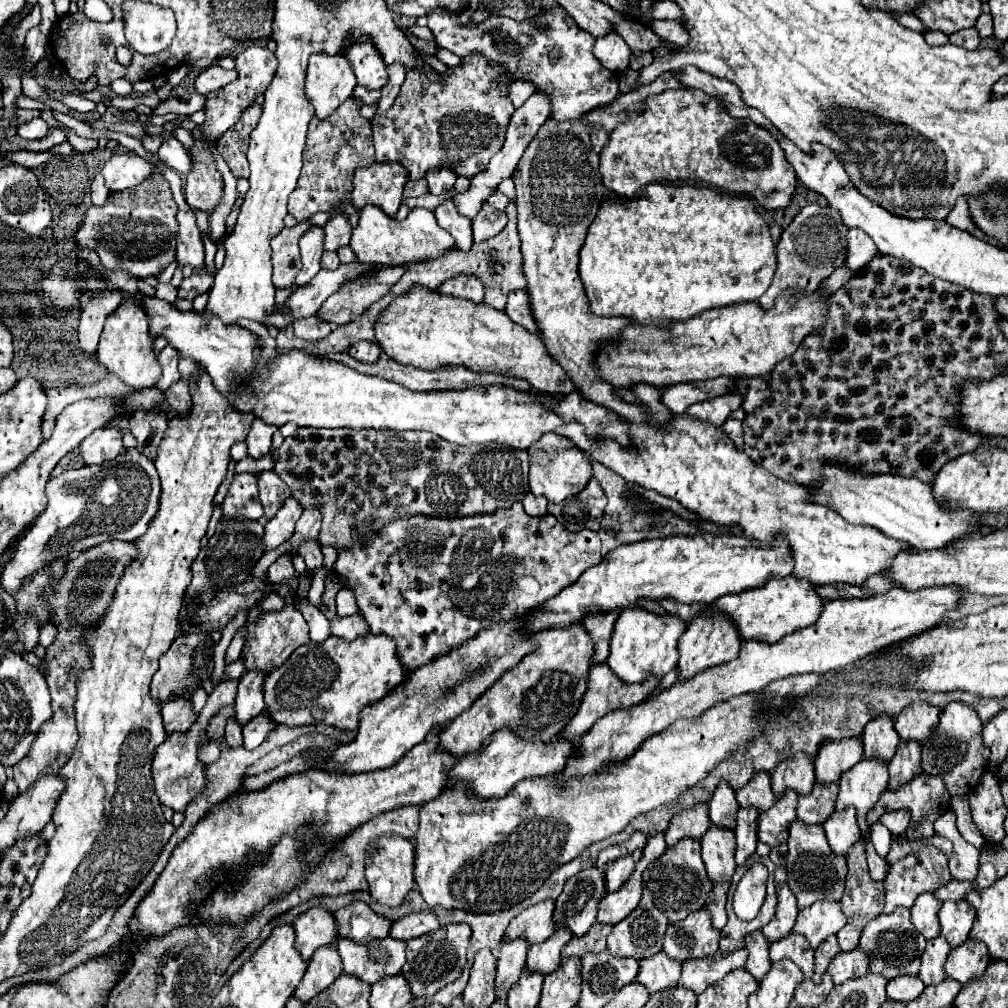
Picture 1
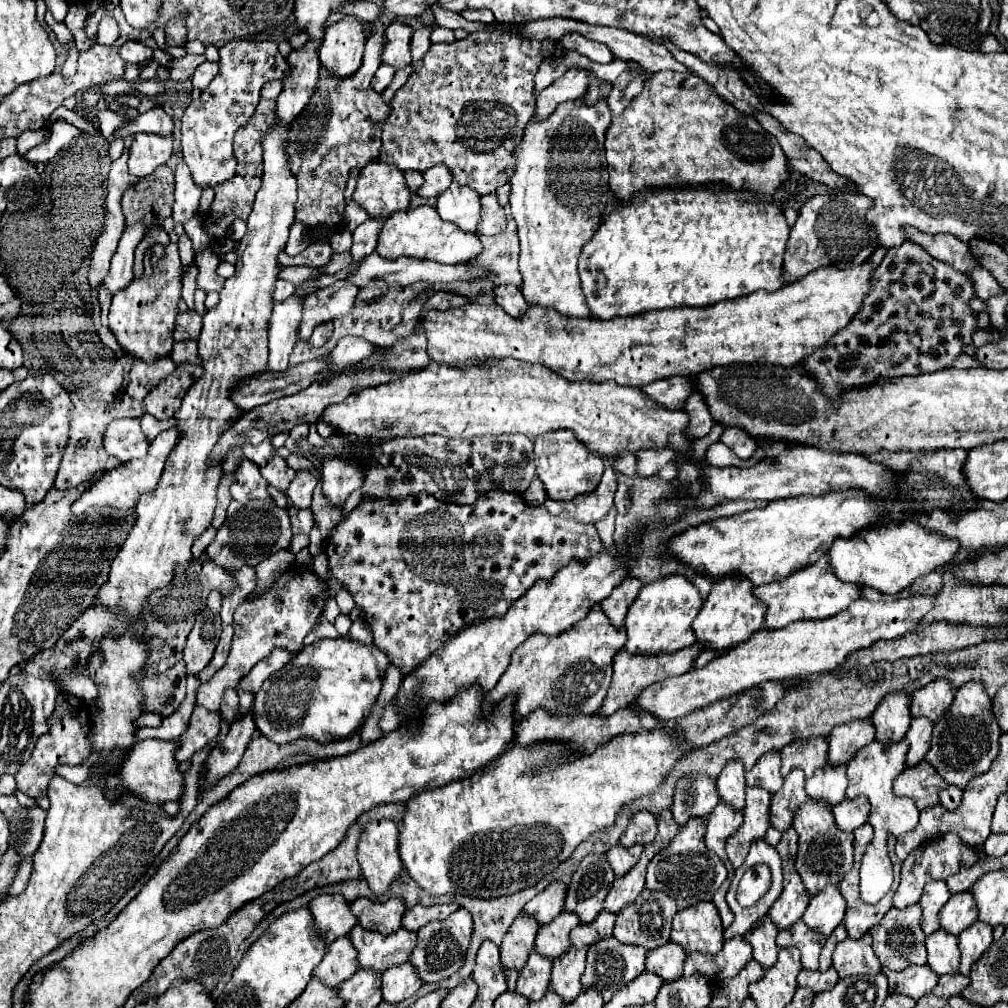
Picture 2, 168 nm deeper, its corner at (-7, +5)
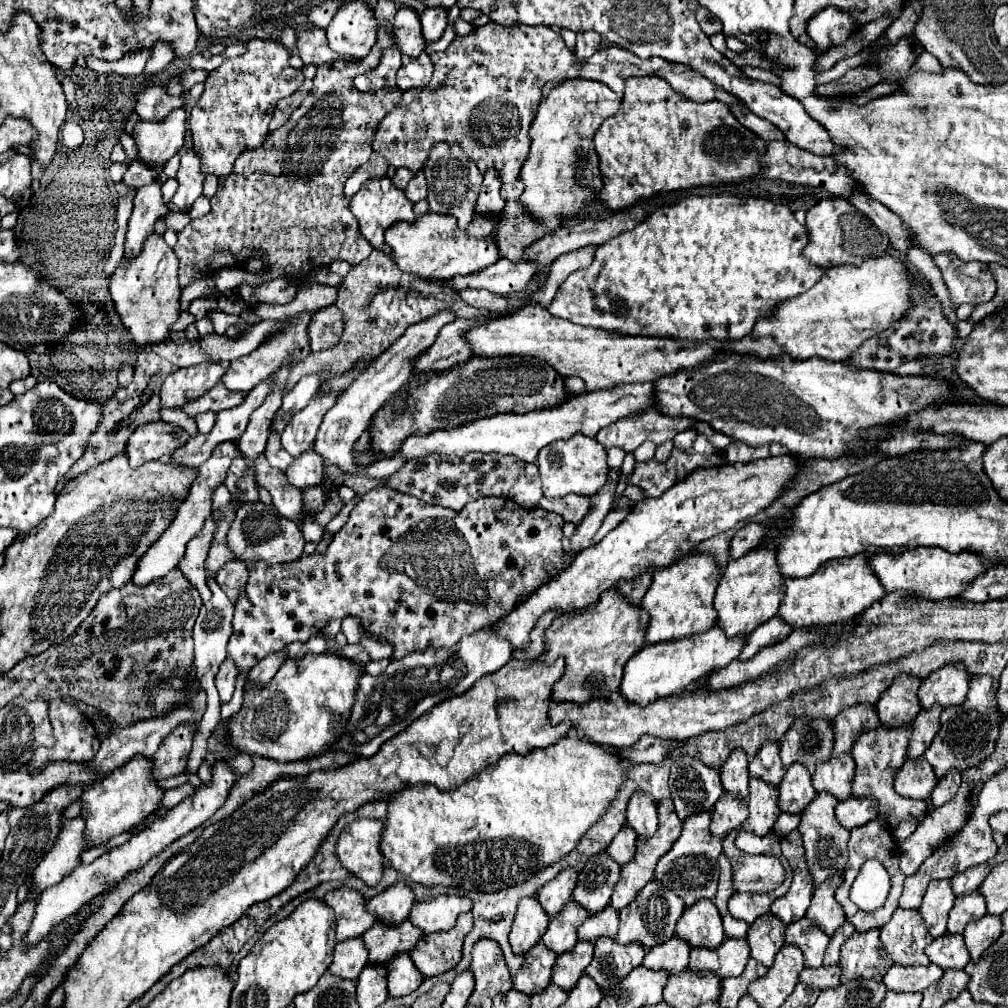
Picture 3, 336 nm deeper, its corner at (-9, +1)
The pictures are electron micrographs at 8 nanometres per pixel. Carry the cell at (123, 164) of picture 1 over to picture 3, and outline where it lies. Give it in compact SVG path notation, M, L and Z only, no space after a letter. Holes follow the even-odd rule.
M175 109L161 123L137 121L133 127L133 139L139 161L147 167L161 169L183 147L185 119L185 111Z

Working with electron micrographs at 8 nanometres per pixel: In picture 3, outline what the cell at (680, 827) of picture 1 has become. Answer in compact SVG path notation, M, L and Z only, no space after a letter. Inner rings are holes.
M689 755L675 757L669 787L675 813L681 821L695 813L711 811L715 801L723 795L719 771L705 767L699 759Z

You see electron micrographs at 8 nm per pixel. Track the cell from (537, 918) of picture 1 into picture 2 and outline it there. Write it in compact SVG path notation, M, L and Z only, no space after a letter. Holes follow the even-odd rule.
M551 883L539 895L535 895L535 899L531 899L525 905L523 913L533 915L533 919L537 919L541 925L551 923L561 913L565 897L567 897L567 885L565 883Z

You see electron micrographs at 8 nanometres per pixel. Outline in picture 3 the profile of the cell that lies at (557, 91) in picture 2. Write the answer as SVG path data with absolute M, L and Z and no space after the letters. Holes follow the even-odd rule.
M589 31L589 33L579 33L579 35L577 35L575 57L577 57L579 61L589 59L595 51L599 51L599 47L601 47L601 37L599 37L597 33L593 33L593 31Z

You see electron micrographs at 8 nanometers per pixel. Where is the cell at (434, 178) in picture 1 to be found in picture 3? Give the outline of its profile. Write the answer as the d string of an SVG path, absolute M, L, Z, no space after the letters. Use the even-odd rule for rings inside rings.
M423 171L415 173L413 181L409 181L409 185L405 187L405 193L407 193L407 197L409 197L413 203L427 199L427 179L425 179L425 173L423 173Z

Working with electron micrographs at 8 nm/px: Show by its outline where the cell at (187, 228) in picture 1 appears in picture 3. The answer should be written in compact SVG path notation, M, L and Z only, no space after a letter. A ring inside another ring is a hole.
M193 149L181 155L181 167L177 171L177 181L179 181L179 187L177 187L177 193L173 195L173 205L181 209L183 213L187 213L193 201L201 197L203 181L205 181L205 175L199 169L199 157L195 155Z

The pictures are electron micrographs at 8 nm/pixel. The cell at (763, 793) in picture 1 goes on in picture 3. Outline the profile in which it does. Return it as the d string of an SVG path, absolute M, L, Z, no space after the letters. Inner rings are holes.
M767 741L765 747L755 755L755 759L749 763L749 775L755 779L763 779L765 783L779 785L785 769L779 759L779 743L777 741Z

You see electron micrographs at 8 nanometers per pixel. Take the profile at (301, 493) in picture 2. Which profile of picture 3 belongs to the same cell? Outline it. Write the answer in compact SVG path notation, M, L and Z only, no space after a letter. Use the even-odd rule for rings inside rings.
M313 449L303 453L287 469L287 479L299 491L319 487L323 481L323 459Z

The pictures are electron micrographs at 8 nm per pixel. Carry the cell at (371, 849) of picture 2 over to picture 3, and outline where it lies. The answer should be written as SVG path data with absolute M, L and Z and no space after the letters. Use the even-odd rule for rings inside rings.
M357 819L341 831L337 843L337 857L353 875L357 875L367 887L375 887L383 877L385 861L379 851L383 833L383 821Z

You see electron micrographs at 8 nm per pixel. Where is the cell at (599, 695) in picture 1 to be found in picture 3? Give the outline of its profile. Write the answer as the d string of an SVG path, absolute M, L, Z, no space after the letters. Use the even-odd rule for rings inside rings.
M711 627L707 633L693 635L687 639L671 641L671 643L655 643L655 647L645 645L639 649L629 663L623 669L623 681L621 681L621 695L639 707L653 703L655 699L675 695L679 691L685 691L687 685L699 681L703 675L709 675L711 671L717 671L739 657L741 647L745 643L745 637L739 635L735 639L727 639L719 627Z

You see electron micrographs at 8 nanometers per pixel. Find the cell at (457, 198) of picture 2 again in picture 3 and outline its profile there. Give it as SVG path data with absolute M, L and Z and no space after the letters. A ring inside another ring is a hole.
M437 145L437 149L433 147L425 167L423 167L425 175L427 175L427 183L429 183L429 207L433 213L447 213L447 215L455 215L459 221L461 229L467 229L467 225L473 219L473 209L475 209L475 199L479 195L481 183L483 183L483 175L479 173L477 165L455 145Z

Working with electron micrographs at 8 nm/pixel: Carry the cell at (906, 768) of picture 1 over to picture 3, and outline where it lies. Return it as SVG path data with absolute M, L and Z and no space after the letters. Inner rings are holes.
M933 705L931 709L921 709L921 713L917 715L917 719L913 721L913 735L909 741L909 757L921 757L925 753L925 749L931 745L935 733L939 731L939 715L941 715L943 707Z

